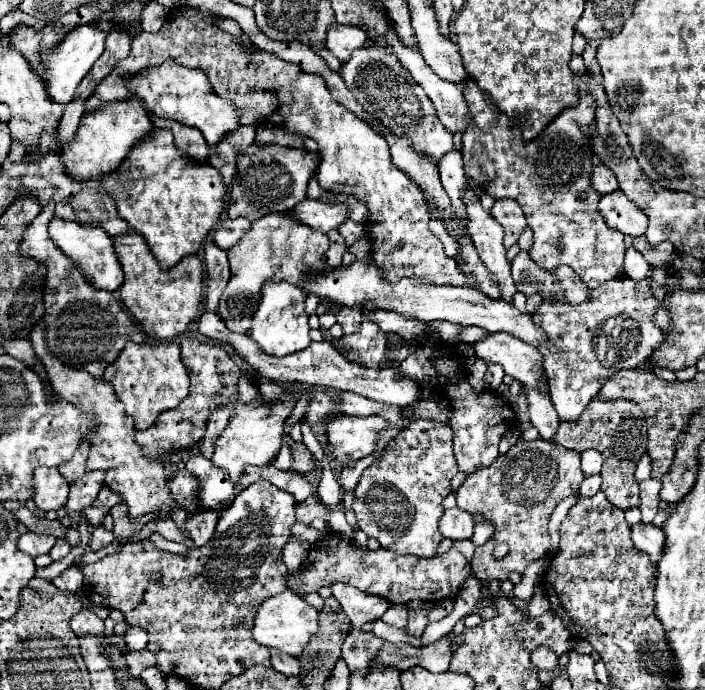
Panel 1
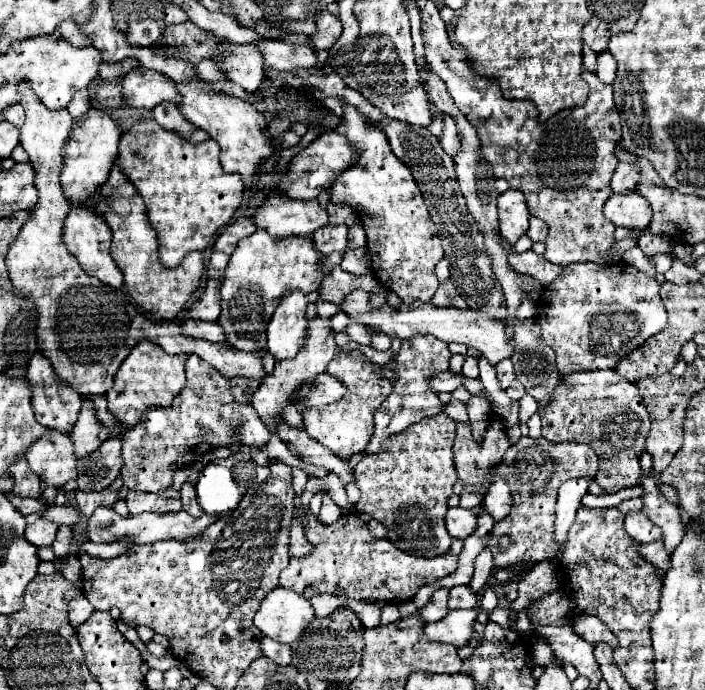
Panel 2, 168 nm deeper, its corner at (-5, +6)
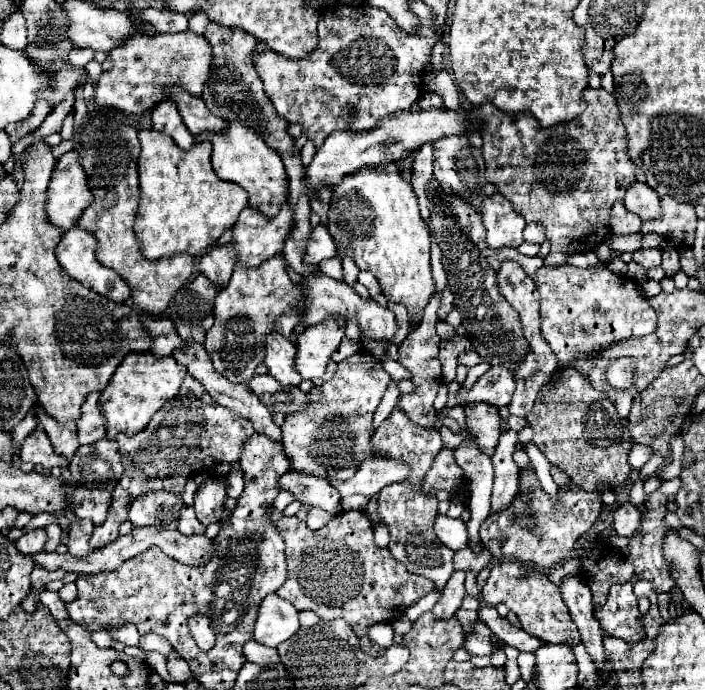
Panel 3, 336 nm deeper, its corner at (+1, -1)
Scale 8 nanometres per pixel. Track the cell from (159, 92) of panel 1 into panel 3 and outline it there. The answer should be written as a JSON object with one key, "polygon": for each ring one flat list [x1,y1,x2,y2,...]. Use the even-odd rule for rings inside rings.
{"polygon":[[228,121,228,127,220,133,202,133,196,135,196,141,212,143,212,167,218,177,224,181,238,183,248,193,248,205,260,209,264,215,272,217,280,211,282,201,288,195,288,179,286,169,282,167,280,155,266,147,264,139,242,121]]}

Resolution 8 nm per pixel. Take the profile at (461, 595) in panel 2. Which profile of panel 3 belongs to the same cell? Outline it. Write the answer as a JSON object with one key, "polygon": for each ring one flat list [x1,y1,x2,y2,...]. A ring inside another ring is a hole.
{"polygon":[[458,609,456,616,462,625,464,633,470,633,472,631,472,625,478,620,477,611]]}

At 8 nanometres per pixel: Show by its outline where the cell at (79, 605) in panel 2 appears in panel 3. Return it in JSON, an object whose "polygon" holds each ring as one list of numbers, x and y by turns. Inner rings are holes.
{"polygon":[[44,589,44,591,40,591,40,601,50,609,50,613,54,615,56,621,68,619,68,615,66,615,66,603,60,599,58,593]]}

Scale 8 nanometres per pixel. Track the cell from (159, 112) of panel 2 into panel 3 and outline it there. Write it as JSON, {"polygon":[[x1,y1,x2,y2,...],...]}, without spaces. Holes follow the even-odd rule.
{"polygon":[[164,101,158,103,152,109,152,127,160,133,166,133,174,139,174,143,180,149,192,149,194,147,194,137,190,135,190,131,184,127,184,121,176,109,176,103,172,101]]}

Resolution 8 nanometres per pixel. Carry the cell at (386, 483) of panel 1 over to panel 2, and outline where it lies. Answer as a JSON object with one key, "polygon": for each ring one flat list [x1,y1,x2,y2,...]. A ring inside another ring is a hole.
{"polygon":[[446,414,424,418,408,426,406,430,392,434,388,440,382,442,376,454,366,456,362,462,356,464,354,476,356,476,356,486,360,488,362,496,354,508,358,512,366,512,372,518,380,520,388,528,388,540,396,548,410,552,412,556,436,558,450,550,452,538,446,532,444,514,448,510,446,500,450,498,452,486,458,480,456,470,454,470,454,460,452,460,452,436,456,436,456,422,448,418]]}

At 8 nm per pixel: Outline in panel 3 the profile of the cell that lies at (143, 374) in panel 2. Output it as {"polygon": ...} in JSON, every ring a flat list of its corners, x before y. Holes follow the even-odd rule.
{"polygon":[[132,351,130,355,126,355,126,359,118,365,116,373,112,375,108,387,100,393,100,409,106,421,108,437,116,439,116,433,134,435,142,431,152,419,152,415,160,411,170,399,174,399,174,395,178,395,184,375,186,367,182,367,174,357,158,359,148,351]]}

